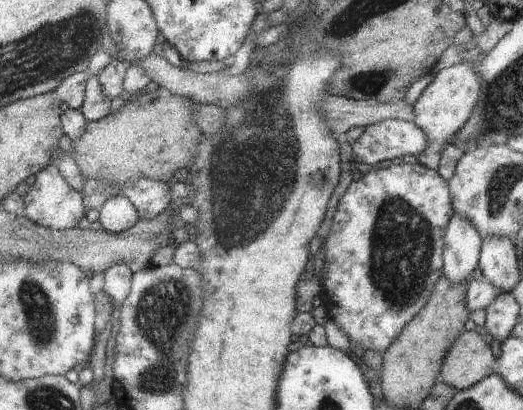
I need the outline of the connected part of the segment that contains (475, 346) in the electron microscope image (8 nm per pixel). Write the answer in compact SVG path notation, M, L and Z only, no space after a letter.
M464 330L448 350L443 363L442 381L465 390L496 373L496 358L478 330Z

